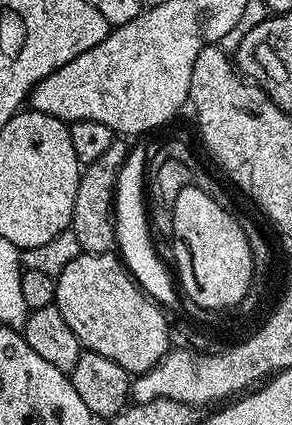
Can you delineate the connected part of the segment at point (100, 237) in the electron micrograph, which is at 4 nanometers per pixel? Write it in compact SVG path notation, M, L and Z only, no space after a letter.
M114 140L106 153L98 160L87 163L80 171L78 196L74 196L74 212L70 229L78 236L81 251L89 254L107 254L116 246L115 224L113 222L113 202L118 184L119 170L127 159L130 149L124 140Z

